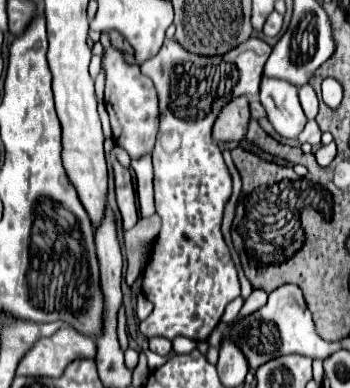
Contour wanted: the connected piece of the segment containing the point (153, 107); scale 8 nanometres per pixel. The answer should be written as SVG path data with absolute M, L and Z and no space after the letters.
M102 33L100 39L104 47L102 55L102 67L106 71L106 109L110 115L112 125L112 137L114 143L128 151L132 159L144 157L146 153L152 153L156 135L158 135L158 95L154 89L154 83L140 73L140 67L136 63L128 63L124 53L118 51L110 43L110 35Z

